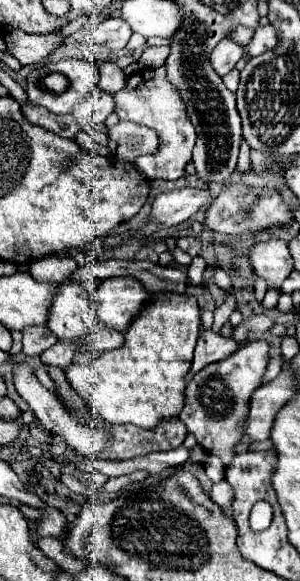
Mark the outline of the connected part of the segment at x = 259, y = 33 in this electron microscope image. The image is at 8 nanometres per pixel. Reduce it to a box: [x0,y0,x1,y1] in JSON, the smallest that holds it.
[248,26,278,58]

